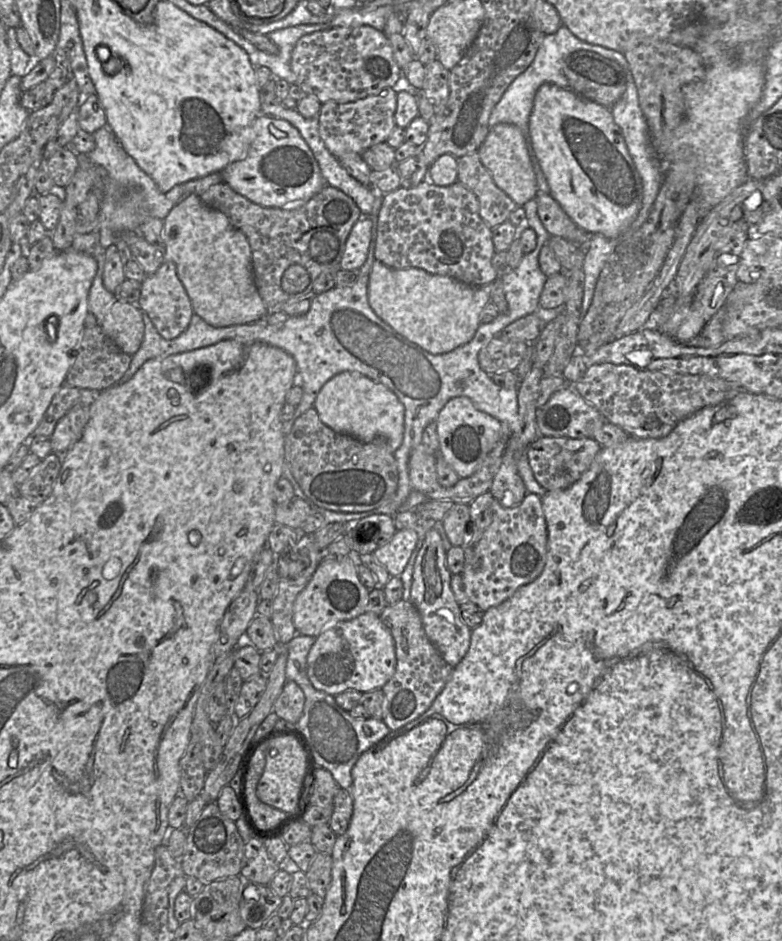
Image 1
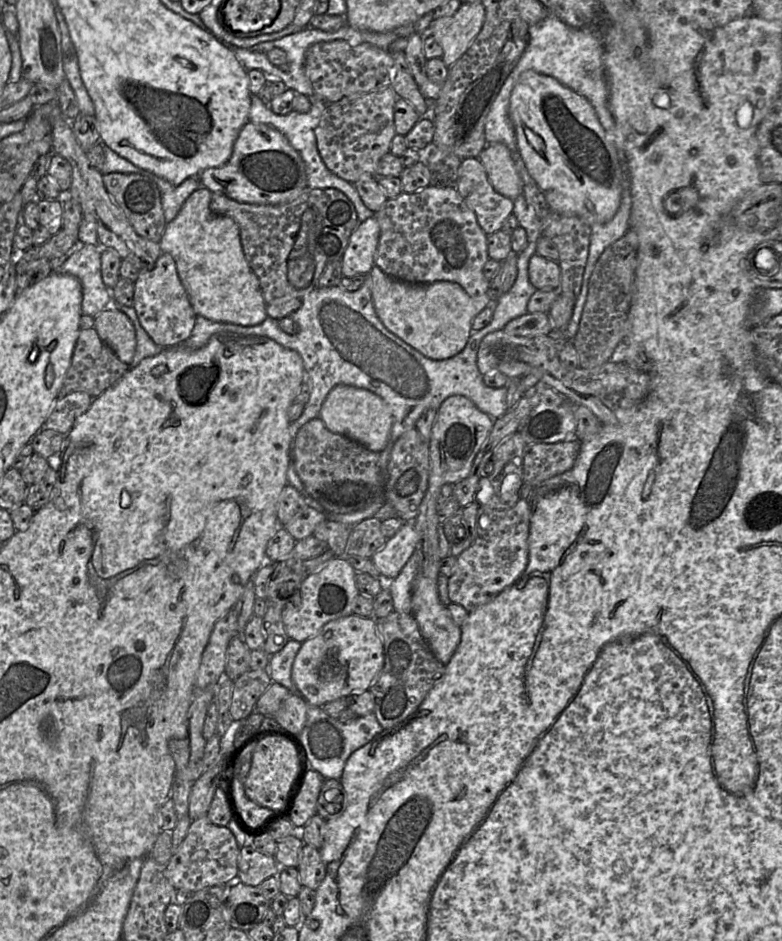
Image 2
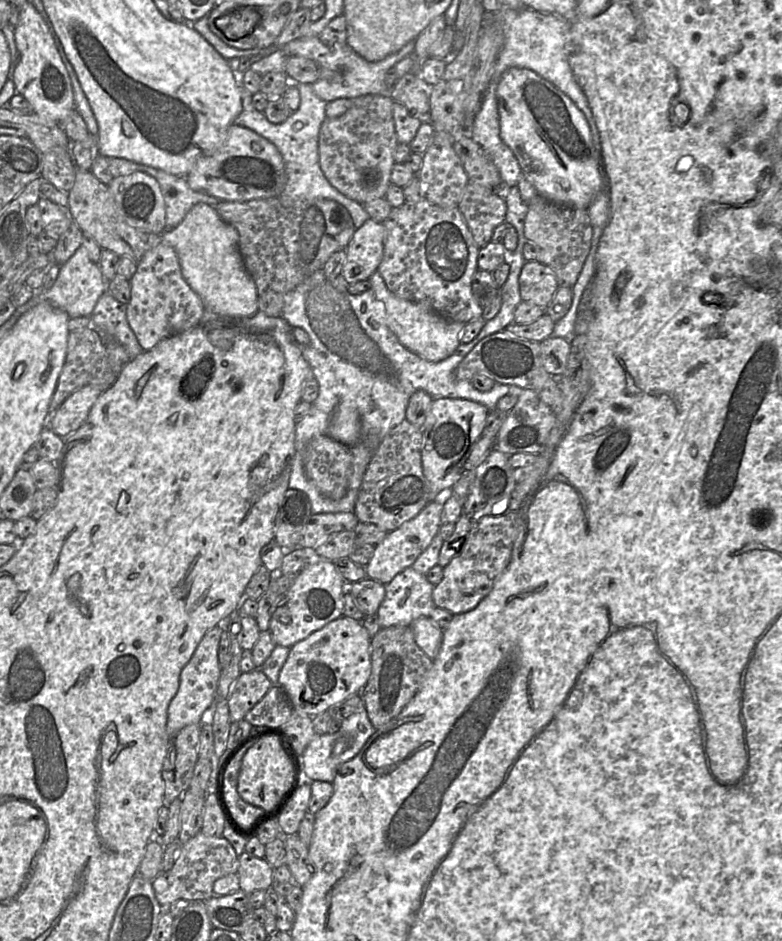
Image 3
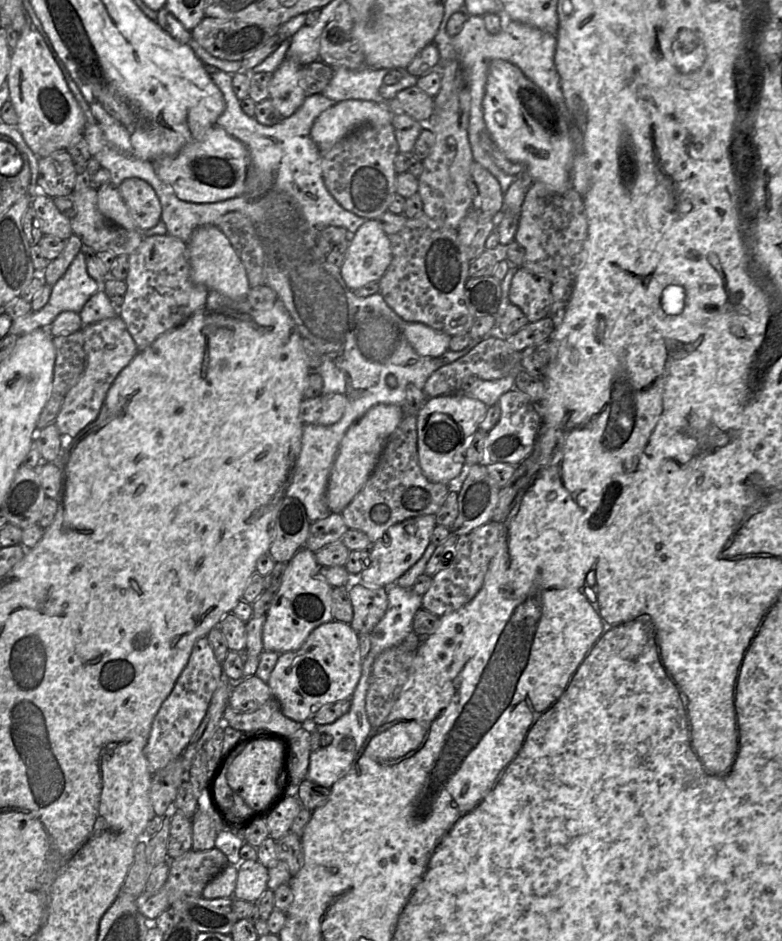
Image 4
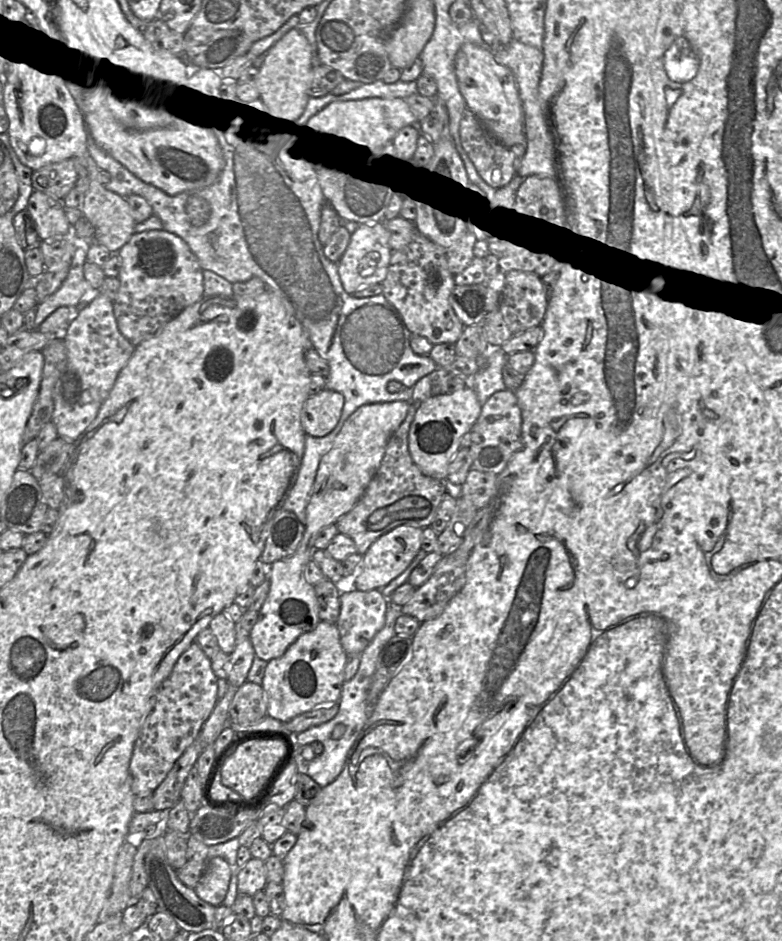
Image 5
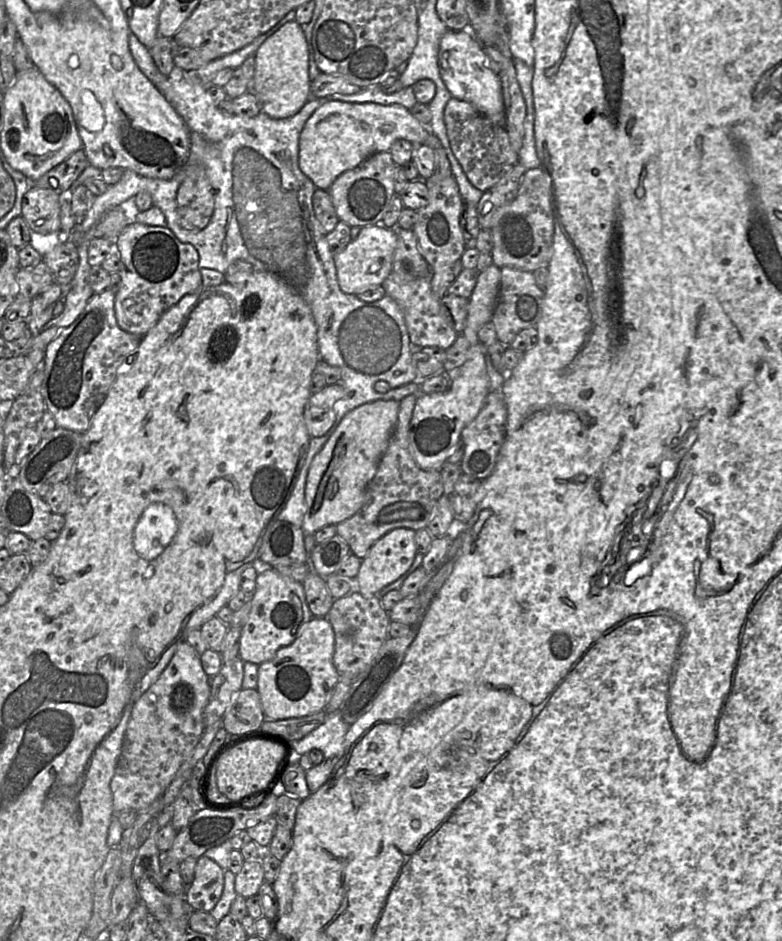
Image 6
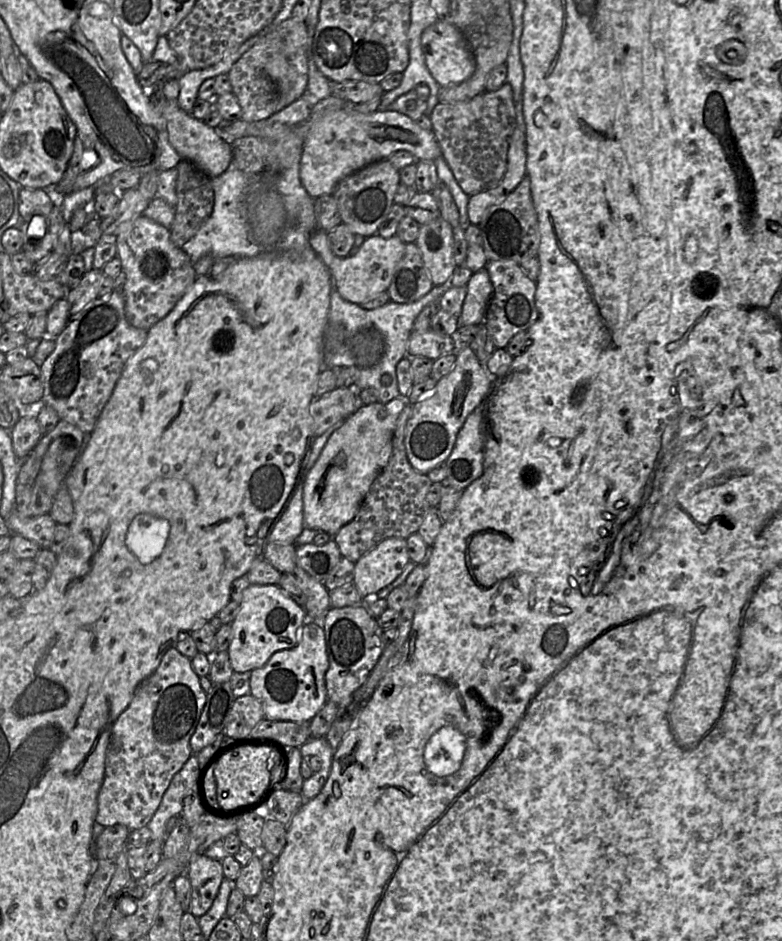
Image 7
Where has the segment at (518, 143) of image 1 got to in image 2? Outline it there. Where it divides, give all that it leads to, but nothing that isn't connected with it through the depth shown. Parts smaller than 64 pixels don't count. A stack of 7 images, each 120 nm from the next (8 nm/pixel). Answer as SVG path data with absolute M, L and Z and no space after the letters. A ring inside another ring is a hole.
M502 143L487 144L479 154L494 190L512 201L522 195L524 182L515 167L509 148Z

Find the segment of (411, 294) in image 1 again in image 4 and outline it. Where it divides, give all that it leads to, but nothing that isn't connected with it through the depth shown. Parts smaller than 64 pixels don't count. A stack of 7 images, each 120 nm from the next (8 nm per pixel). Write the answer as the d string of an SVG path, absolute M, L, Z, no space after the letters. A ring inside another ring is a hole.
M407 322L404 334L414 351L423 357L438 357L449 350L451 336L425 324Z

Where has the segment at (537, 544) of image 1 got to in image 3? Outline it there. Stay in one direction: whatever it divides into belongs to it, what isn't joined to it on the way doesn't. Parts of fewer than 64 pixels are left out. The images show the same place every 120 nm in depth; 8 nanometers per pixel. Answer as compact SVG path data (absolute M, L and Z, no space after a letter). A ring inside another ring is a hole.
M518 513L484 516L471 522L471 529L460 551L443 567L443 579L432 592L433 602L454 615L476 608L492 591L508 567L518 535Z

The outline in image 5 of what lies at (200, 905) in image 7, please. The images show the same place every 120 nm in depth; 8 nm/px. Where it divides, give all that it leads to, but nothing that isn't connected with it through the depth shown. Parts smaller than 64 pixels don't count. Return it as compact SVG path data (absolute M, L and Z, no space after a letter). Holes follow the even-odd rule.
M220 857L209 858L203 875L194 891L203 901L218 907L222 905L231 880L233 870Z

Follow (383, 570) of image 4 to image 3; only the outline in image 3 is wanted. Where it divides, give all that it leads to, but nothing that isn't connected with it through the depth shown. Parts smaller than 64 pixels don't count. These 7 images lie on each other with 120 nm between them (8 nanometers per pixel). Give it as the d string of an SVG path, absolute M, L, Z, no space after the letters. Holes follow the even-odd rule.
M442 490L417 516L387 533L385 538L376 545L372 558L365 566L366 578L374 579L386 585L396 575L413 565L430 545L442 525L440 520L443 504L452 495L451 492L447 491L450 490Z

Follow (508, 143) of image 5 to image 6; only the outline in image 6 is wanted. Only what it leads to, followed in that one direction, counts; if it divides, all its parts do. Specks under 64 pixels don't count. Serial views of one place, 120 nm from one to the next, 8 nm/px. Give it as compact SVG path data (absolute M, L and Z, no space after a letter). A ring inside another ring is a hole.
M448 29L445 32L439 44L438 66L440 76L452 97L469 102L495 122L504 122L505 105L500 77L488 67L484 46L471 31Z

